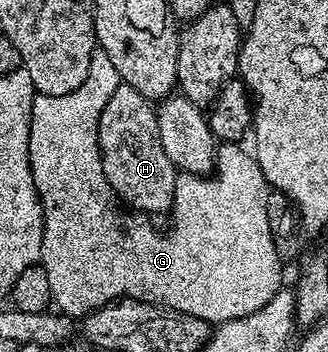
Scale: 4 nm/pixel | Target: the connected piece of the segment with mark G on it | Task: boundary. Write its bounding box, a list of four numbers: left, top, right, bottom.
[28,48,283,324]

